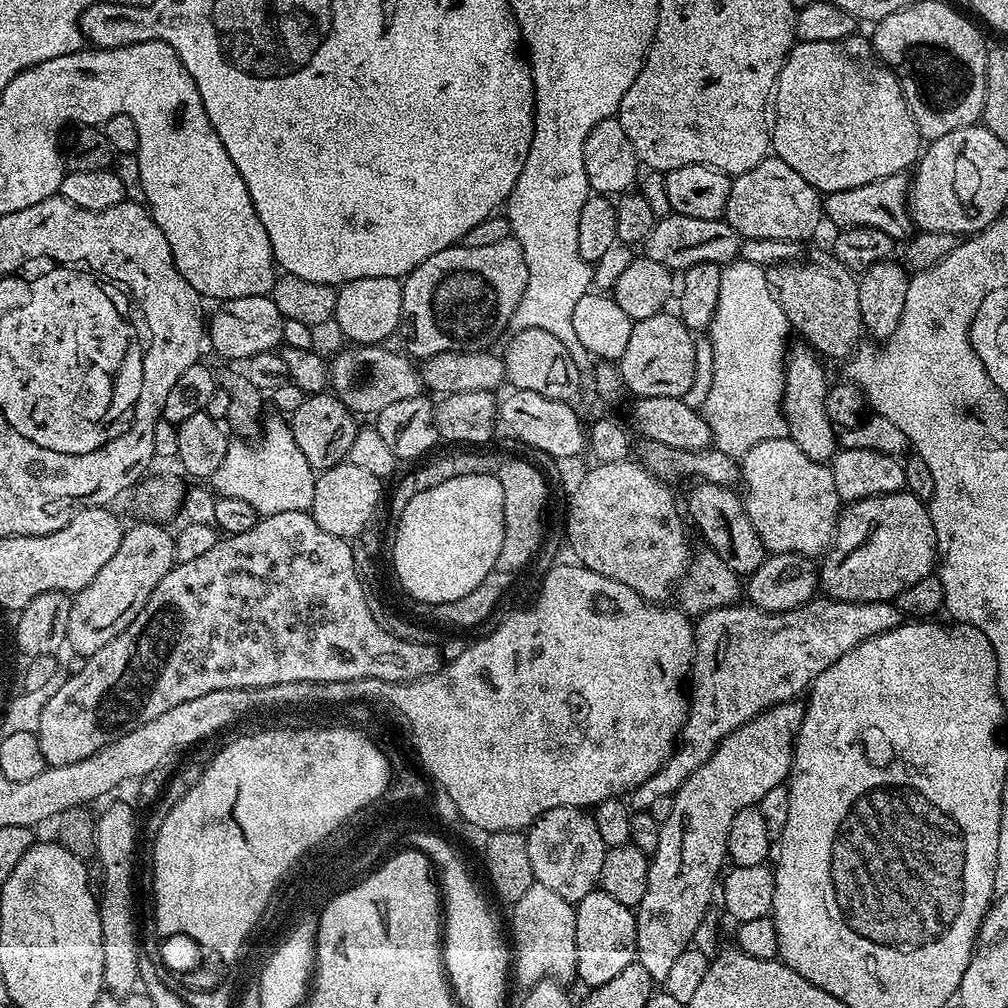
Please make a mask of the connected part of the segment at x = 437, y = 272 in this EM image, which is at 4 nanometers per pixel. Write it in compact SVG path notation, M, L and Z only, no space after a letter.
M509 238L502 242L494 242L494 246L466 246L461 243L459 246L453 246L446 250L442 250L438 254L434 254L434 258L426 258L426 262L422 262L414 271L409 272L407 276L403 277L402 283L404 285L404 289L402 290L402 314L400 315L400 318L402 321L402 336L404 332L405 338L408 339L408 348L406 347L406 352L407 355L412 358L417 358L416 356L420 356L419 358L427 358L434 354L446 354L447 352L478 352L492 346L492 343L494 343L500 335L505 335L510 318L514 314L514 310L518 310L518 302L522 302L522 294L528 285L528 271L526 270L526 258L524 257L522 246L514 238Z

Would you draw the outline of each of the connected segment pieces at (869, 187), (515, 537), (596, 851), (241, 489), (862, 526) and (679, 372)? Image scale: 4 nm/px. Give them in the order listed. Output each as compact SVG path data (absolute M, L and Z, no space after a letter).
M903 172L878 178L878 182L866 182L866 186L854 186L850 190L829 192L823 197L822 212L837 229L877 228L893 241L904 242L913 235L914 221L908 214L908 189L910 180Z
M523 458L505 459L498 475L504 499L504 537L502 550L498 550L495 569L516 574L520 572L519 568L524 568L532 559L537 559L545 540L543 516L544 507L548 504L548 484L544 481L545 473Z
M555 807L537 817L526 832L533 879L575 904L599 885L607 848L595 817L585 809Z
M273 417L265 419L257 442L234 440L229 443L224 460L210 477L210 484L217 495L239 498L254 507L260 516L285 513L286 510L309 511L316 485L315 469L299 450L291 425L283 417Z
M905 490L854 500L841 511L836 520L836 533L832 535L832 543L828 545L828 551L818 564L818 584L829 600L867 604L879 600L892 602L902 590L906 590L906 586L914 586L914 582L933 575L937 564L934 522L928 513L927 503Z
M663 310L633 323L626 350L618 359L620 377L624 379L625 389L629 393L633 392L633 397L684 398L689 395L687 392L696 380L696 344L692 341L693 333L675 311L670 311Z

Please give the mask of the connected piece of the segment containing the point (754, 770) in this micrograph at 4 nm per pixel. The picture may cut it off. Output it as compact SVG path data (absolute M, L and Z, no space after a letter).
M795 699L785 700L783 704L773 704L764 712L759 712L750 722L746 722L734 730L731 734L721 742L714 751L712 756L705 764L700 766L698 770L694 770L694 774L690 774L690 778L686 778L686 782L678 785L674 795L673 809L670 818L660 826L660 837L658 838L658 846L656 851L651 853L650 863L648 866L648 877L646 878L646 894L642 898L642 902L635 908L636 914L636 958L639 964L646 966L646 974L650 976L653 982L662 982L669 973L673 963L677 961L677 957L681 957L682 952L689 949L694 932L698 928L698 924L702 922L705 915L712 908L712 887L717 887L718 877L721 875L722 869L728 860L728 835L730 834L730 822L734 822L734 814L738 814L738 810L743 808L755 808L759 805L762 798L766 798L769 790L774 790L774 786L785 783L792 771L792 749L796 742L796 735L804 721L804 704L797 702Z

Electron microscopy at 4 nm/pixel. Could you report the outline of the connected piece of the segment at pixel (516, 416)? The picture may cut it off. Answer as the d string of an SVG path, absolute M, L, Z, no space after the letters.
M521 388L509 391L509 396L505 400L501 399L498 404L498 420L501 425L504 424L521 440L521 445L537 447L546 451L564 462L567 456L576 456L580 451L586 448L586 424L580 421L580 416L571 407L573 406L566 400L551 400L542 394L534 394L534 390L522 390Z

